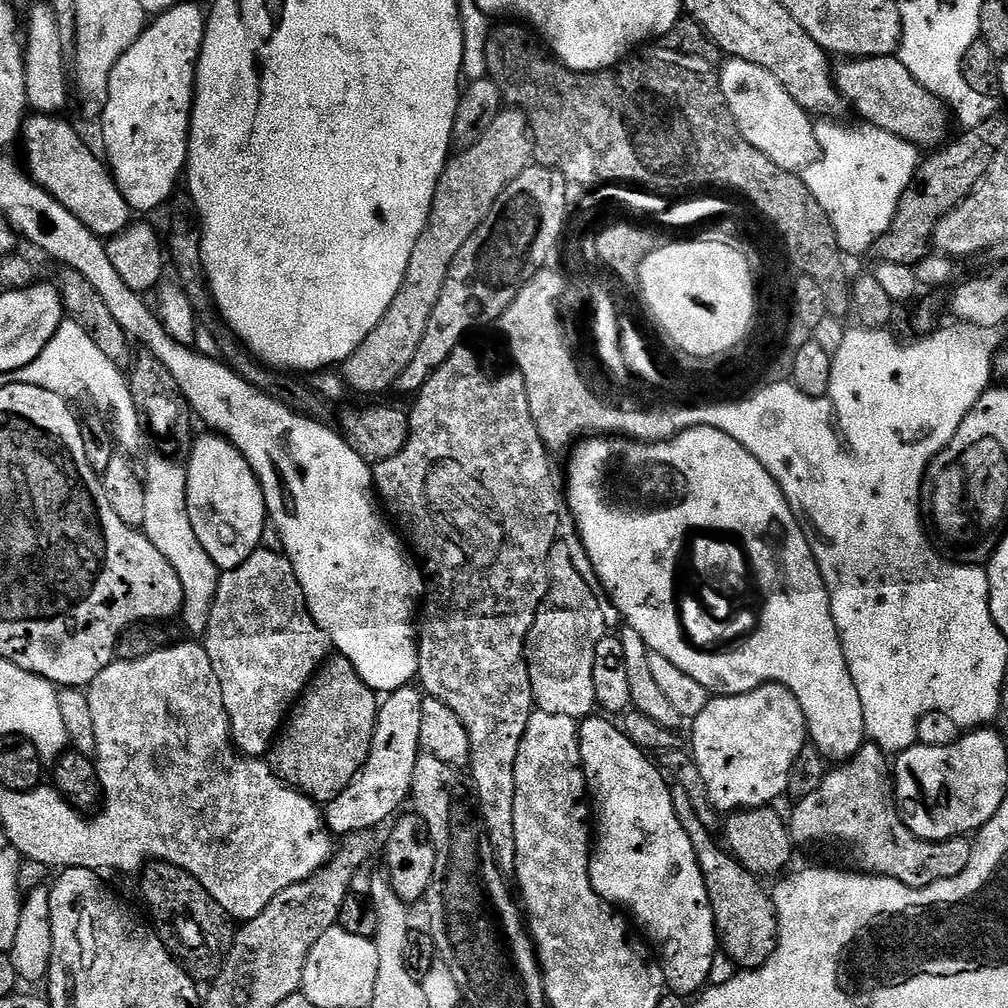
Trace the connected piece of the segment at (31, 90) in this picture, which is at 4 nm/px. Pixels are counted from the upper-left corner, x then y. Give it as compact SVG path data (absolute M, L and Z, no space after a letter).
M47 2L36 4L26 16L26 45L24 48L26 70L26 98L29 109L36 114L60 114L70 100L70 68L63 58L61 35L54 10Z

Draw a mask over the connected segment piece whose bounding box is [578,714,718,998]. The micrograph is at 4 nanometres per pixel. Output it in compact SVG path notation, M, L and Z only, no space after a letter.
M593 714L579 721L578 724L580 730L580 757L584 767L584 782L591 799L594 801L594 839L588 858L590 882L594 886L594 890L605 902L615 906L617 909L623 910L633 921L636 919L640 923L641 930L648 935L646 937L647 943L654 949L655 955L660 961L660 968L664 972L664 982L667 991L677 996L692 998L708 984L710 970L718 953L714 910L710 906L710 898L706 894L704 875L698 866L698 858L694 854L694 846L690 846L690 837L686 835L686 830L682 830L682 822L678 822L678 814L674 810L674 802L672 801L672 788L670 784L664 781L665 773L653 761L653 765L648 761L651 760L649 753L643 752L638 746L634 746L634 742L630 742L630 738L626 738L623 727L616 725L615 728L608 720L611 719L605 718L600 714Z

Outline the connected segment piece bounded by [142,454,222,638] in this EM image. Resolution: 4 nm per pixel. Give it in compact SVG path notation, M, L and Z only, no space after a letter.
M155 454L142 468L142 479L146 490L146 518L142 525L145 536L158 546L158 550L174 566L174 574L178 574L178 582L182 582L184 607L182 624L193 632L193 637L203 637L210 622L210 610L216 597L216 587L222 575L216 563L202 550L202 542L198 542L198 534L194 534L194 526L190 526L190 514L186 506L187 467L179 459Z

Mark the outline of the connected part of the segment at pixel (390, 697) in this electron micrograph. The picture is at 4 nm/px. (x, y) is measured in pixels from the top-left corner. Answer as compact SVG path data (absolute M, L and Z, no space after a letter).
M416 686L400 688L383 697L376 713L372 749L362 770L352 779L350 786L346 786L346 790L342 790L342 794L338 794L338 798L334 798L323 809L324 823L333 837L368 834L371 828L379 824L387 825L411 797L414 766L422 755L420 735L423 701L421 689Z

